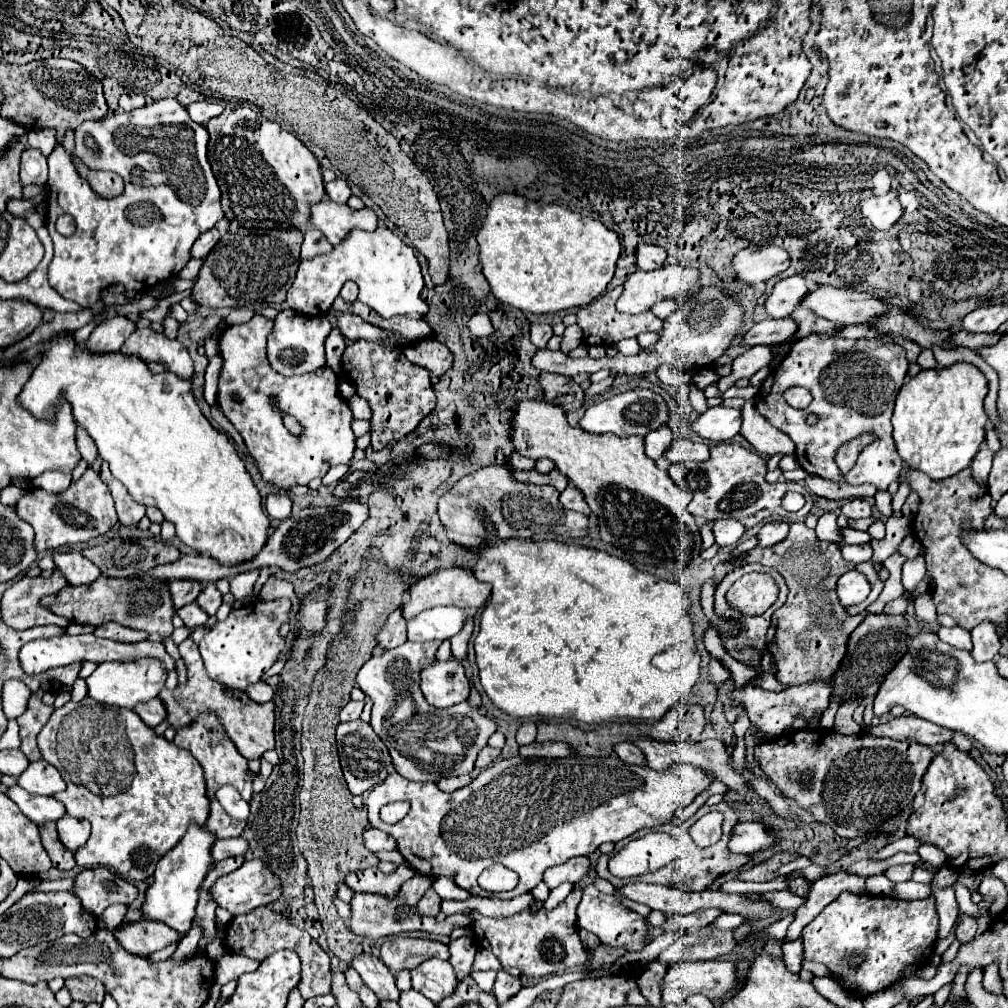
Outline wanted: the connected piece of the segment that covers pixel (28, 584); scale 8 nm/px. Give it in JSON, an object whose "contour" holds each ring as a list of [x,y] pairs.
{"contour":[[[53,572],[49,578],[39,576],[15,582],[1,598],[3,622],[15,630],[27,630],[45,624],[69,626],[67,618],[53,614],[47,606],[41,604],[45,596],[55,596],[67,586],[69,584],[61,572]]]}

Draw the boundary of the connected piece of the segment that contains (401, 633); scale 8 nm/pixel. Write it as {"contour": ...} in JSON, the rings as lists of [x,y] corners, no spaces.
{"contour":[[[397,608],[397,610],[389,616],[387,624],[383,626],[383,630],[381,630],[379,636],[377,636],[377,642],[379,642],[379,646],[383,646],[383,648],[395,648],[395,646],[407,642],[407,620],[403,618],[401,608]]]}

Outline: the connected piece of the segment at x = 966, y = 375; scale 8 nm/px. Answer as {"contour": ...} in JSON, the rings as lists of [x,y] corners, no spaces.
{"contour":[[[953,364],[949,368],[921,370],[917,376],[907,378],[895,400],[893,412],[893,440],[899,456],[910,467],[925,472],[933,480],[945,480],[967,468],[985,440],[987,414],[983,410],[983,398],[987,396],[987,378],[973,364]]]}

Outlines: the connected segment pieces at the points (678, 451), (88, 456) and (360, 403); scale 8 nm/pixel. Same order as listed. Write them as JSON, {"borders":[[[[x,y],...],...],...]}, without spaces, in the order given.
{"borders":[[[[677,438],[669,444],[669,448],[663,454],[663,460],[667,460],[669,464],[675,462],[703,462],[709,458],[709,446],[701,444],[701,442],[693,442],[689,438]]],[[[77,428],[77,448],[79,448],[81,456],[85,458],[85,462],[89,466],[93,466],[93,462],[97,460],[97,448],[95,448],[91,436],[87,436],[87,432],[83,432],[83,428]]],[[[353,396],[353,398],[349,400],[349,408],[351,408],[351,412],[353,412],[355,418],[359,418],[359,420],[371,420],[369,402],[363,400],[361,396]]]]}

